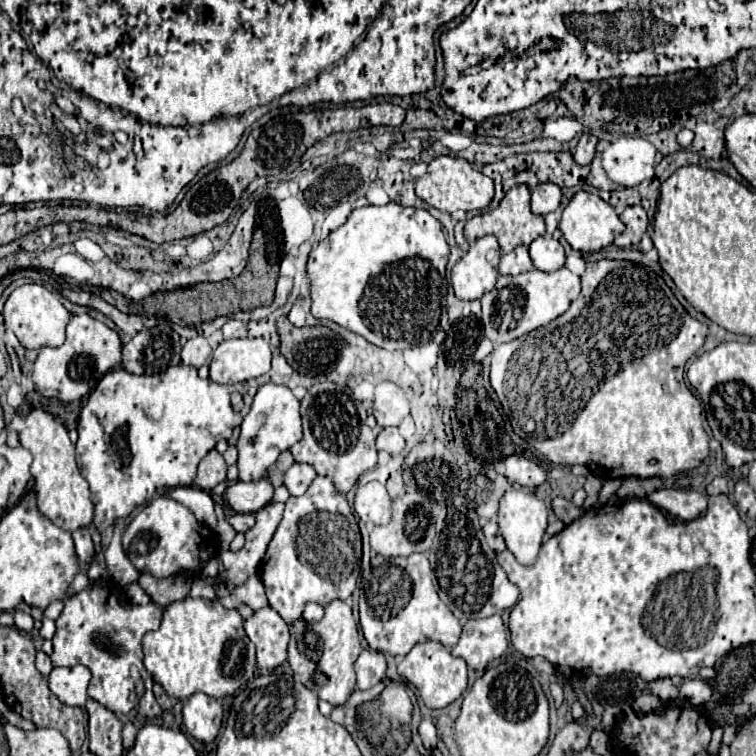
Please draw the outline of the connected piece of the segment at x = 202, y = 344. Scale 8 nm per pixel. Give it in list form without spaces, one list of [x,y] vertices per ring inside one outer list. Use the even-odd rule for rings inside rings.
[[[193,337],[185,343],[183,351],[181,351],[181,359],[185,365],[191,365],[191,367],[203,367],[203,365],[209,365],[211,363],[211,357],[213,357],[213,351],[211,351],[211,345],[205,337]]]

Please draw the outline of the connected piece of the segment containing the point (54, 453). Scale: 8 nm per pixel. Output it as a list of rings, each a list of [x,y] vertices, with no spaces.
[[[33,409],[25,417],[25,429],[19,433],[19,439],[21,445],[33,455],[31,475],[35,477],[39,511],[65,531],[87,527],[93,521],[93,503],[89,495],[89,485],[75,463],[75,445],[71,443],[67,429],[47,411]]]

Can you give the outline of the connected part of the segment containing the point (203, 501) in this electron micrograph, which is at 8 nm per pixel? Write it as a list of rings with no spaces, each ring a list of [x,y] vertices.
[[[175,487],[169,493],[169,497],[179,501],[181,505],[185,505],[187,509],[191,509],[191,513],[197,517],[199,523],[203,523],[207,527],[215,527],[217,517],[213,511],[213,499],[207,491],[203,491],[199,487]]]

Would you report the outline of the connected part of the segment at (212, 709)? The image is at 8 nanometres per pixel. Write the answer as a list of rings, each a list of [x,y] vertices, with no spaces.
[[[195,693],[185,701],[183,725],[193,739],[201,743],[211,743],[217,737],[221,723],[223,723],[223,707],[217,703],[217,699],[205,693]]]

